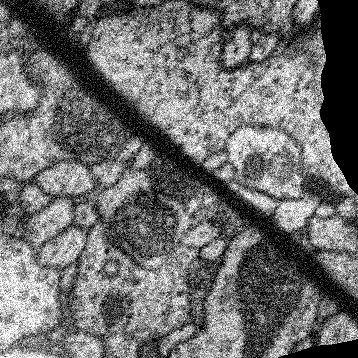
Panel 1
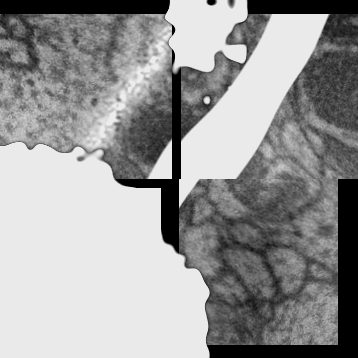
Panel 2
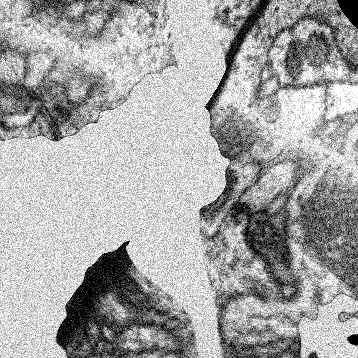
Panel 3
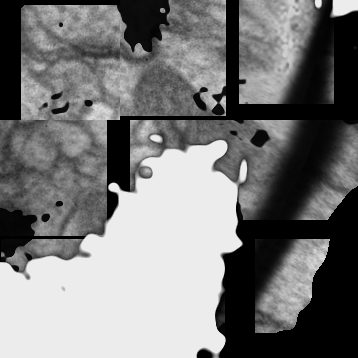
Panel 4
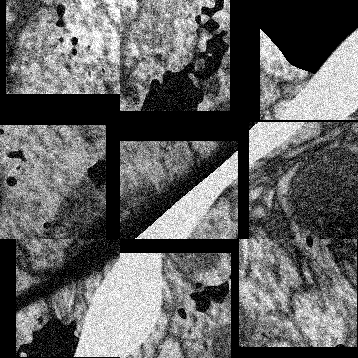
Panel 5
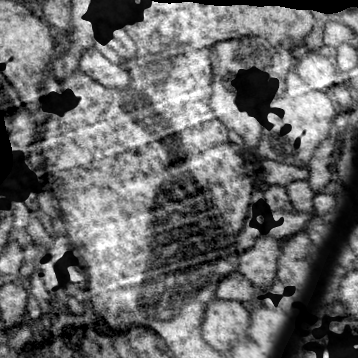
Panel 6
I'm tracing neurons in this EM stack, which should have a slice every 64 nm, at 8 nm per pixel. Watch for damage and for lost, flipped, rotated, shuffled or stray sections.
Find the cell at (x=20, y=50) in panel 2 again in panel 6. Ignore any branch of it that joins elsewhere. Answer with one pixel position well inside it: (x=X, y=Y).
(x=110, y=75)

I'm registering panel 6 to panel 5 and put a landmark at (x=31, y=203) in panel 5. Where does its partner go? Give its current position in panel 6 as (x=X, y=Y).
(x=122, y=255)

